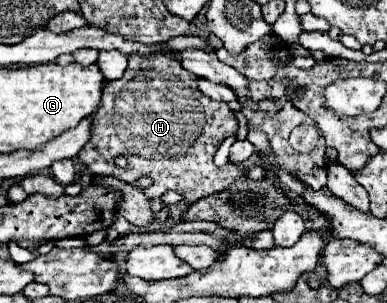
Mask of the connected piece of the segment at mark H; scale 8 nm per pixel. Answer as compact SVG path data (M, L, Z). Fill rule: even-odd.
M129 55L129 67L121 79L105 81L103 87L103 101L99 111L93 115L91 125L91 139L87 145L79 151L77 161L89 169L95 177L97 175L113 175L121 181L135 183L141 175L151 179L151 185L141 189L145 191L145 197L159 199L165 191L177 191L185 203L195 203L201 197L207 197L211 193L227 189L231 183L239 181L247 175L247 171L227 161L223 167L217 167L213 163L213 155L223 143L223 139L237 135L237 121L231 115L231 107L221 101L213 101L207 95L203 95L197 87L199 77L185 71L181 67L181 61L175 59L175 55ZM117 157L127 157L127 167L119 169L115 165Z

